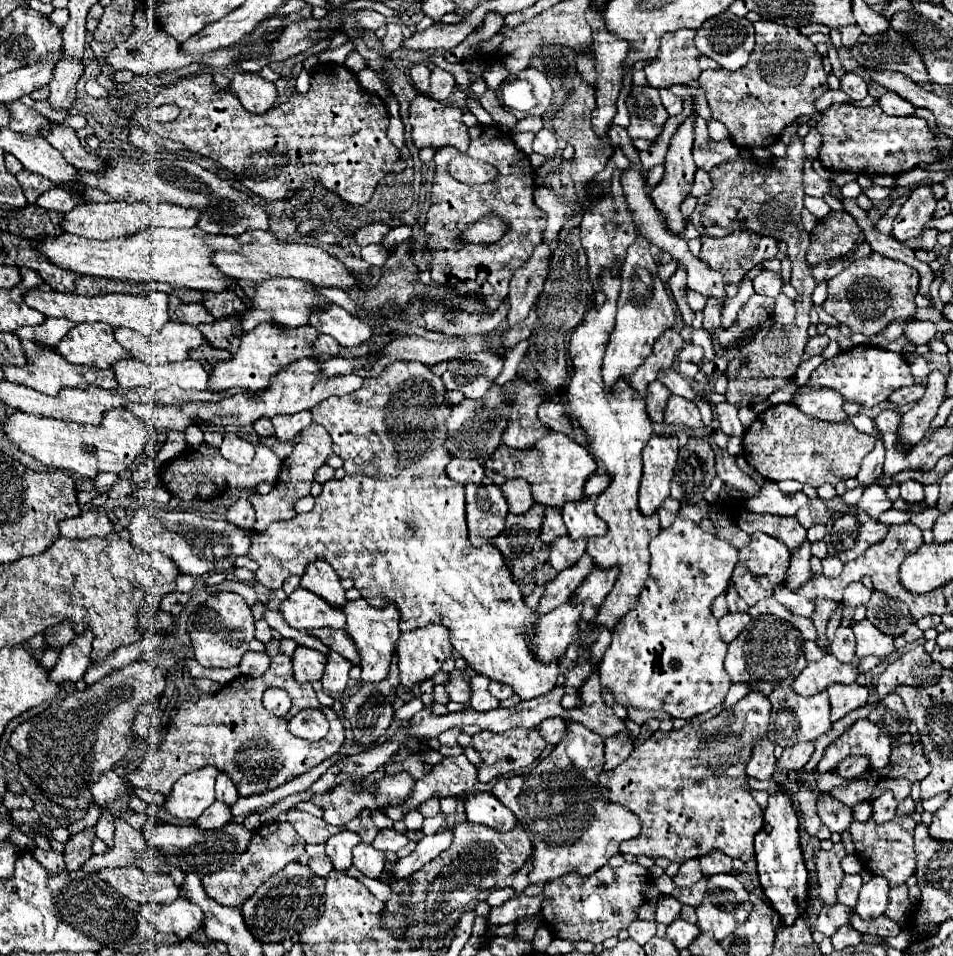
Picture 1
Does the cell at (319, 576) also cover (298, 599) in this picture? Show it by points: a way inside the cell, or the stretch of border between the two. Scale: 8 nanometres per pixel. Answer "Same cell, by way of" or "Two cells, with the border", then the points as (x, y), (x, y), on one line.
Two cells, with the border (300, 585), (304, 589), (315, 593), (316, 597), (323, 598), (328, 605), (336, 609), (343, 609)

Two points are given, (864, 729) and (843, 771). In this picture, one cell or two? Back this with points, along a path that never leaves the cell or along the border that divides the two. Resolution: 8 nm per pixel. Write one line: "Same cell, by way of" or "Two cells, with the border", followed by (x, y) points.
Two cells, with the border (834, 773), (834, 767), (837, 766), (839, 762), (842, 762), (845, 758), (848, 757), (867, 757), (868, 761), (870, 762), (870, 767)

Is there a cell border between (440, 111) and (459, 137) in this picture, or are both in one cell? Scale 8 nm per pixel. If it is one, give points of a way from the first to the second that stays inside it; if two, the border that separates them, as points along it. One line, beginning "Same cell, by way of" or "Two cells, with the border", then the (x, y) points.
Same cell, by way of (440, 133)

